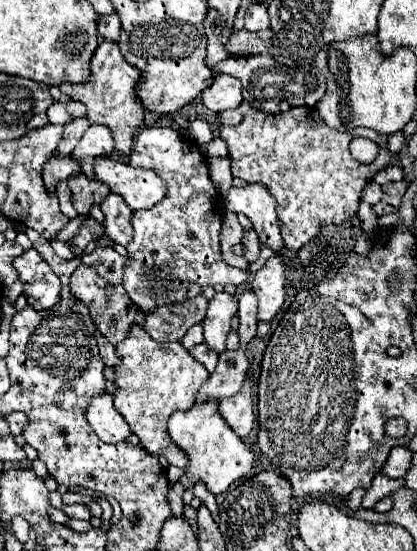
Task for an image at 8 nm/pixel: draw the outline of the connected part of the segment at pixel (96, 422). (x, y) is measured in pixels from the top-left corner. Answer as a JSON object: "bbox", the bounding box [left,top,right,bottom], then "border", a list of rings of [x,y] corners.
{"bbox":[85,395,131,443],"border":[[[113,395],[93,397],[85,409],[85,419],[103,443],[119,443],[131,435],[125,419],[113,407]]]}

